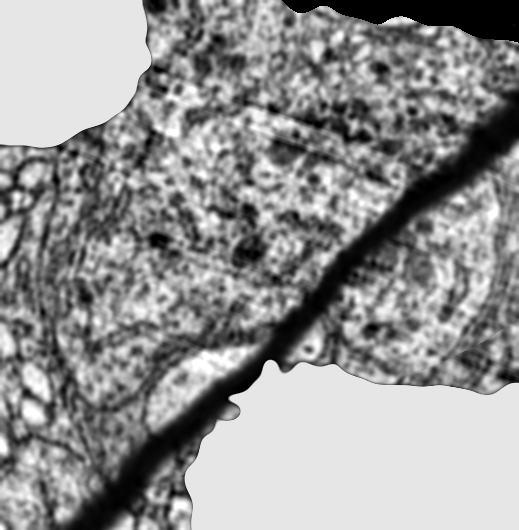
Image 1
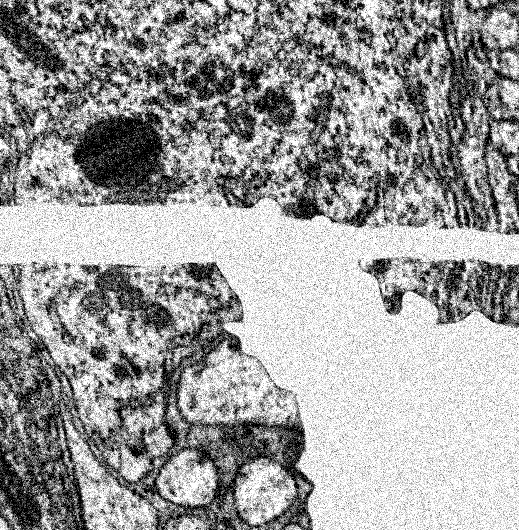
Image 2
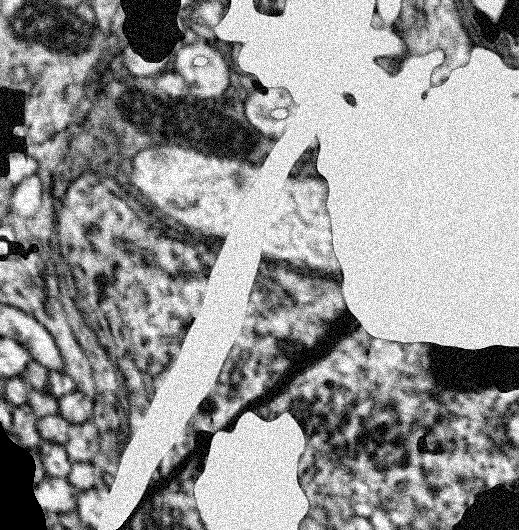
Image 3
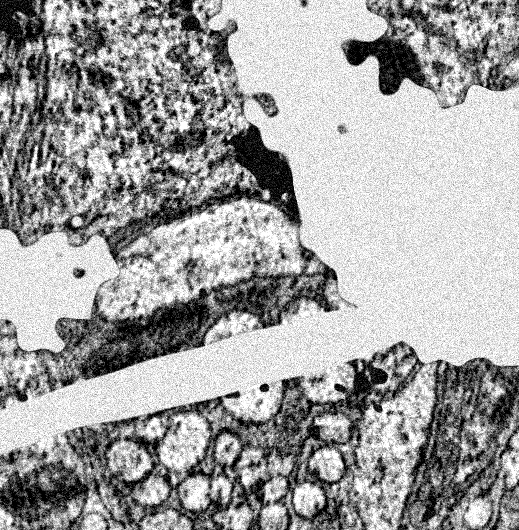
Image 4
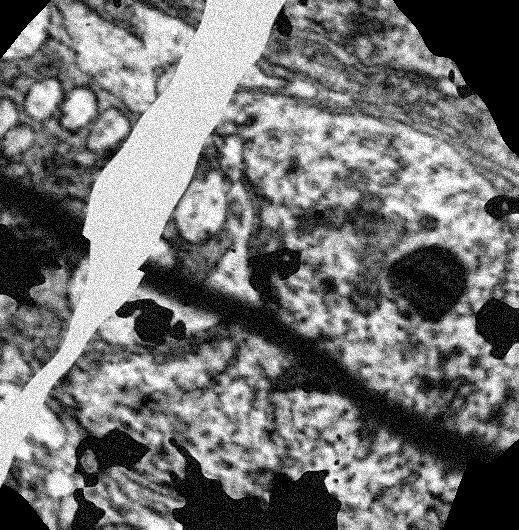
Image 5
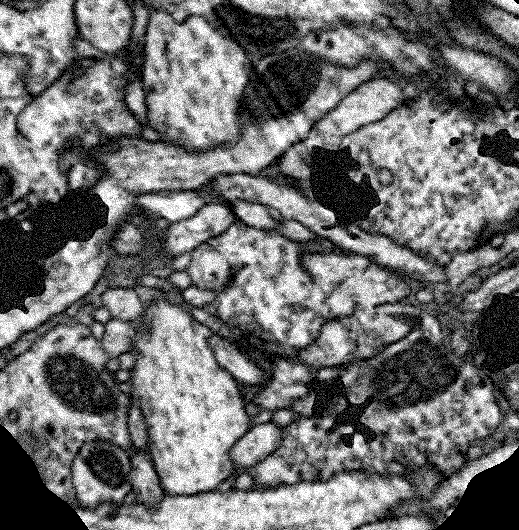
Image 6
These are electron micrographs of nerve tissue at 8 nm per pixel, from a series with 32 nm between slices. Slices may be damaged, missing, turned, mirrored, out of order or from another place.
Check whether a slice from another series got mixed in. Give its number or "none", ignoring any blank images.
6

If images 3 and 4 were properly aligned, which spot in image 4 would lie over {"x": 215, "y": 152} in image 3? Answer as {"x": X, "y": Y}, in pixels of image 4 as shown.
{"x": 172, "y": 309}

